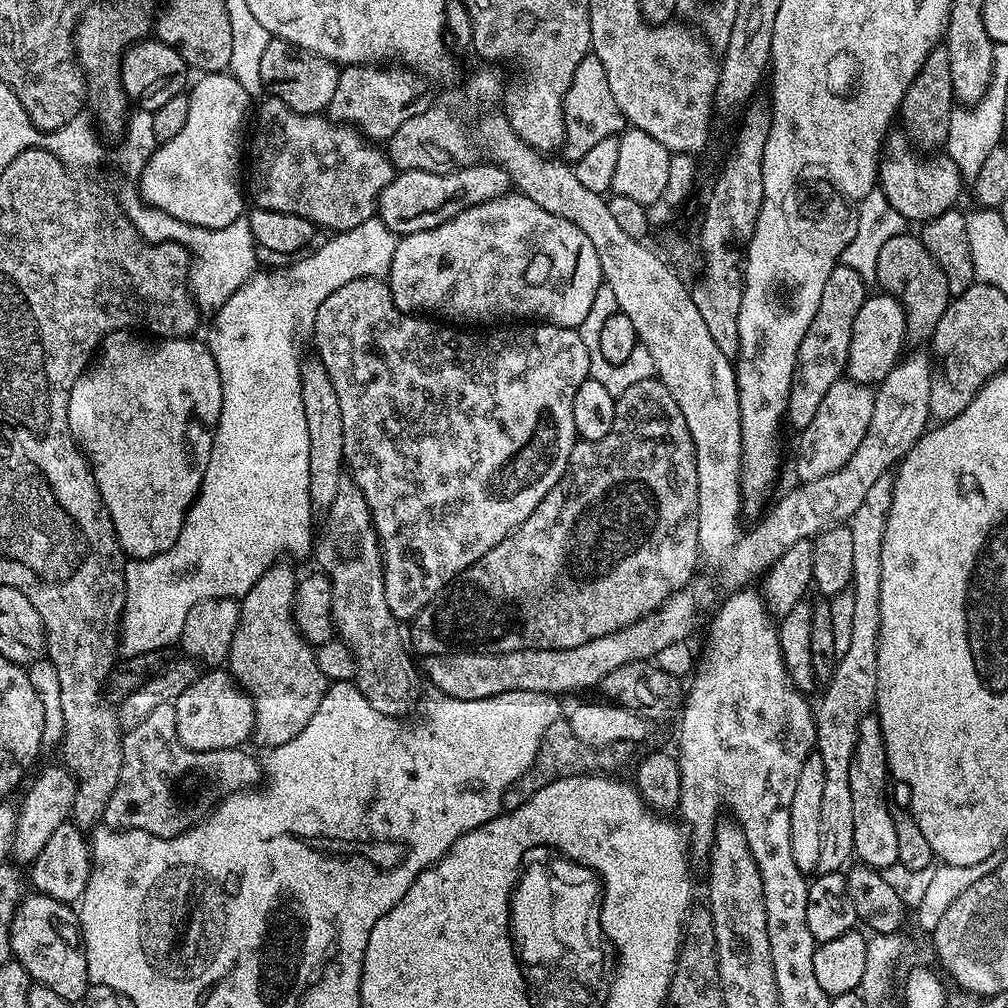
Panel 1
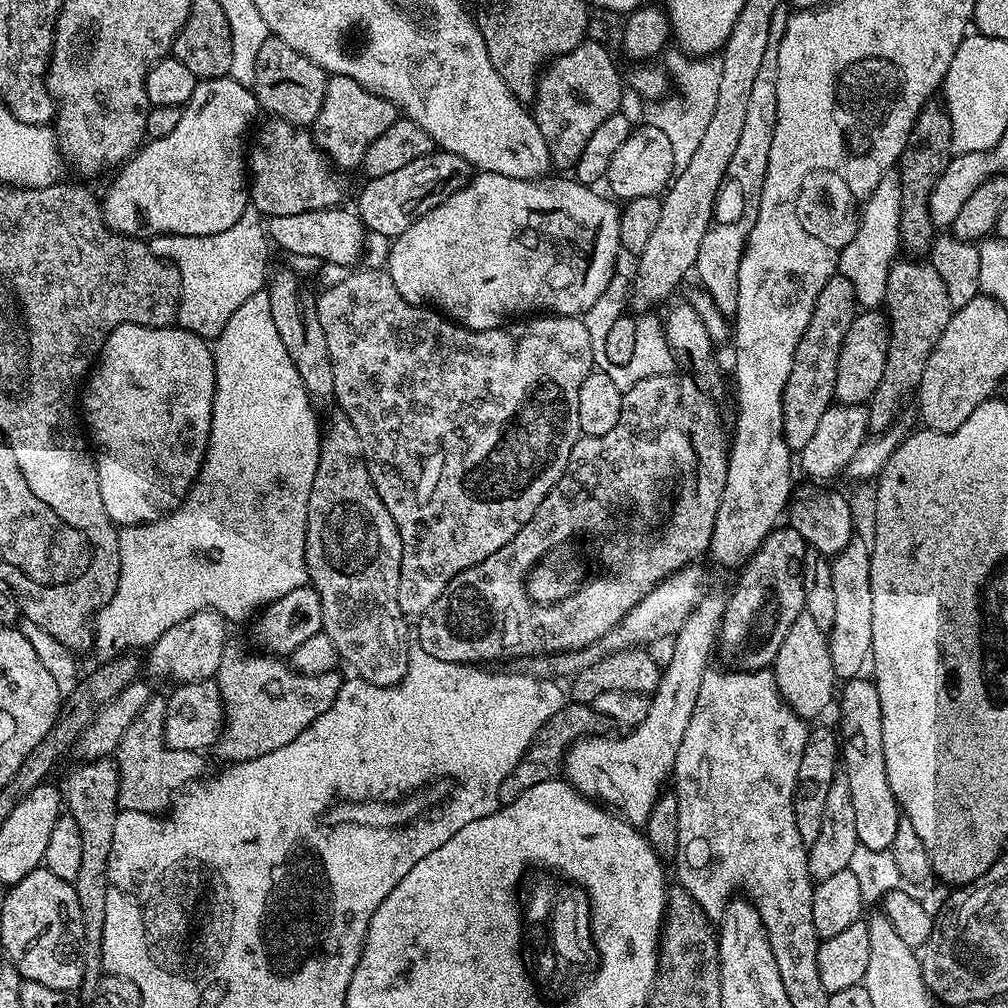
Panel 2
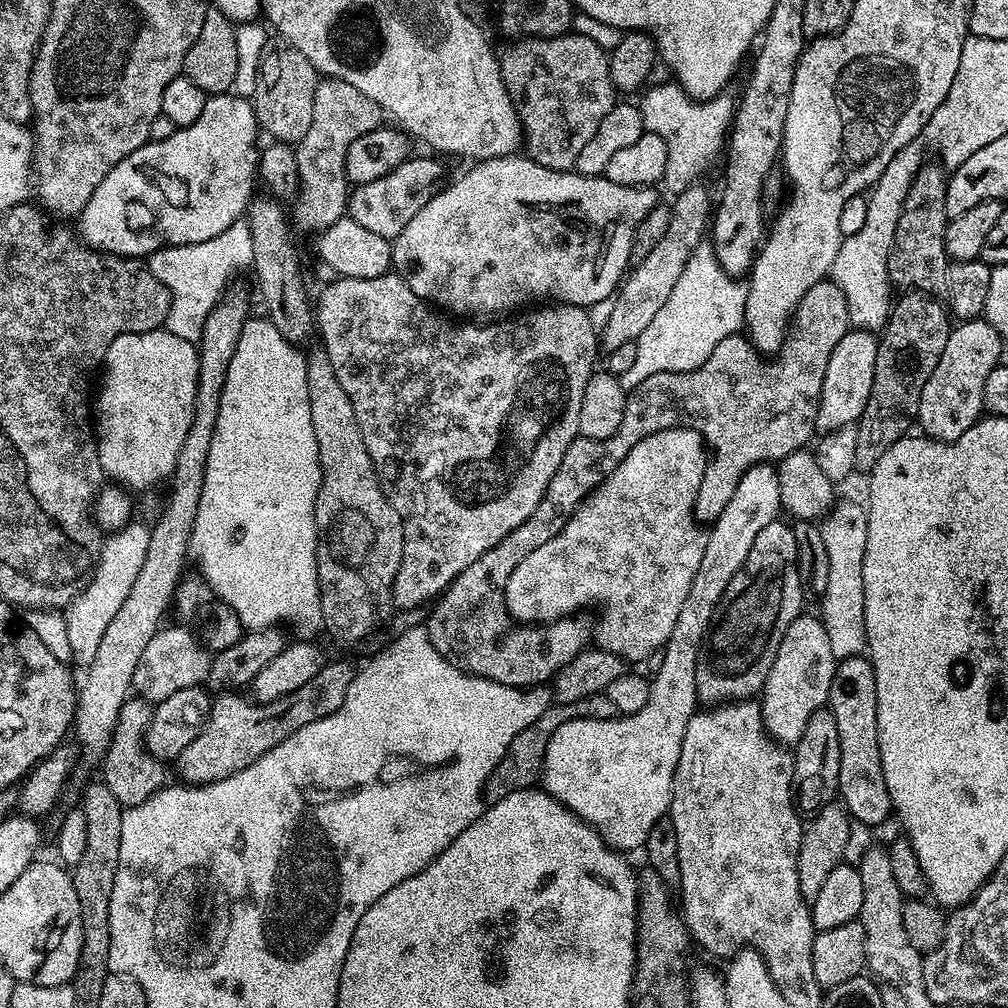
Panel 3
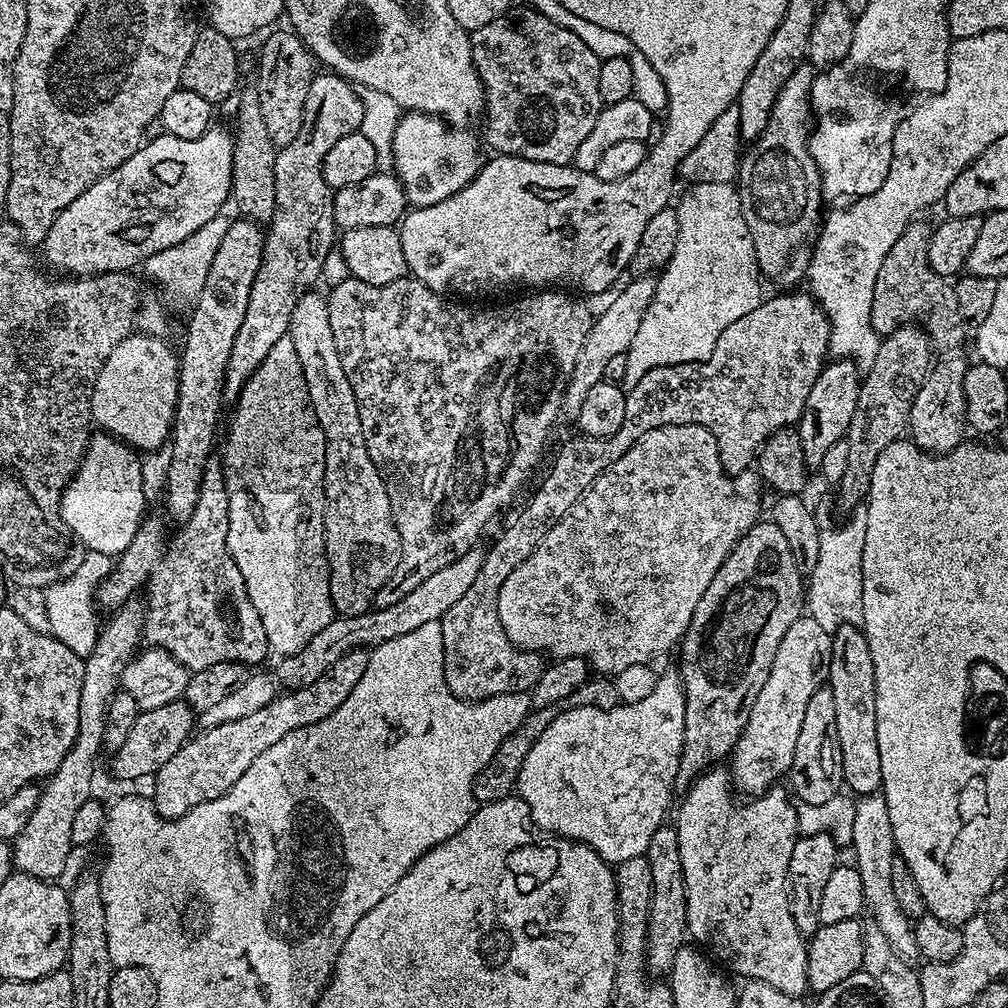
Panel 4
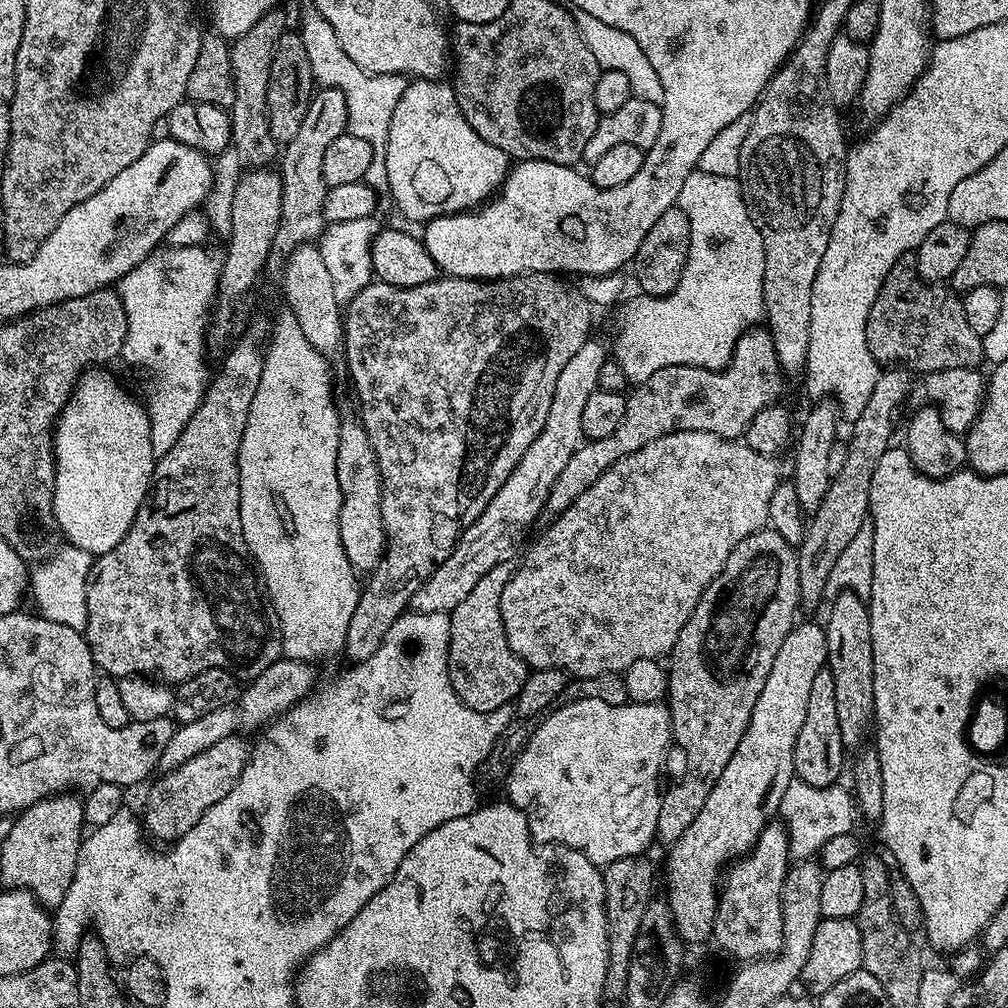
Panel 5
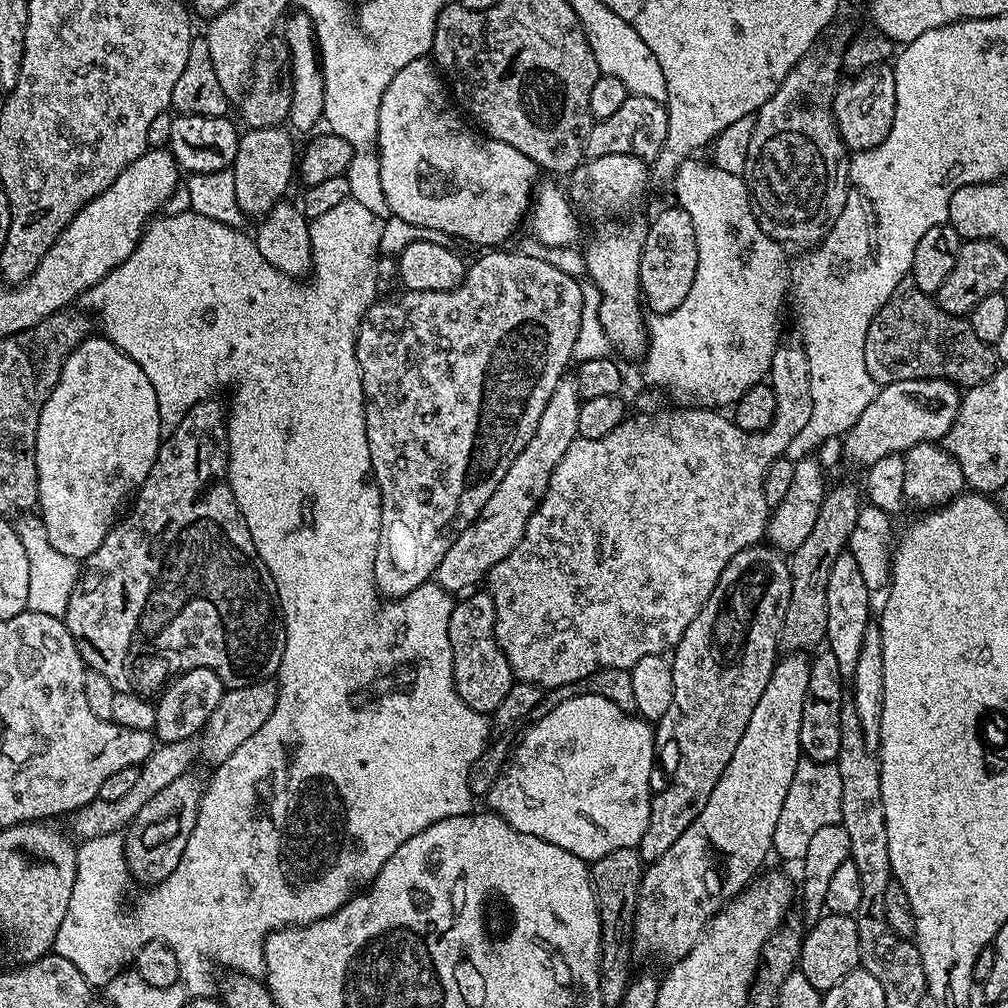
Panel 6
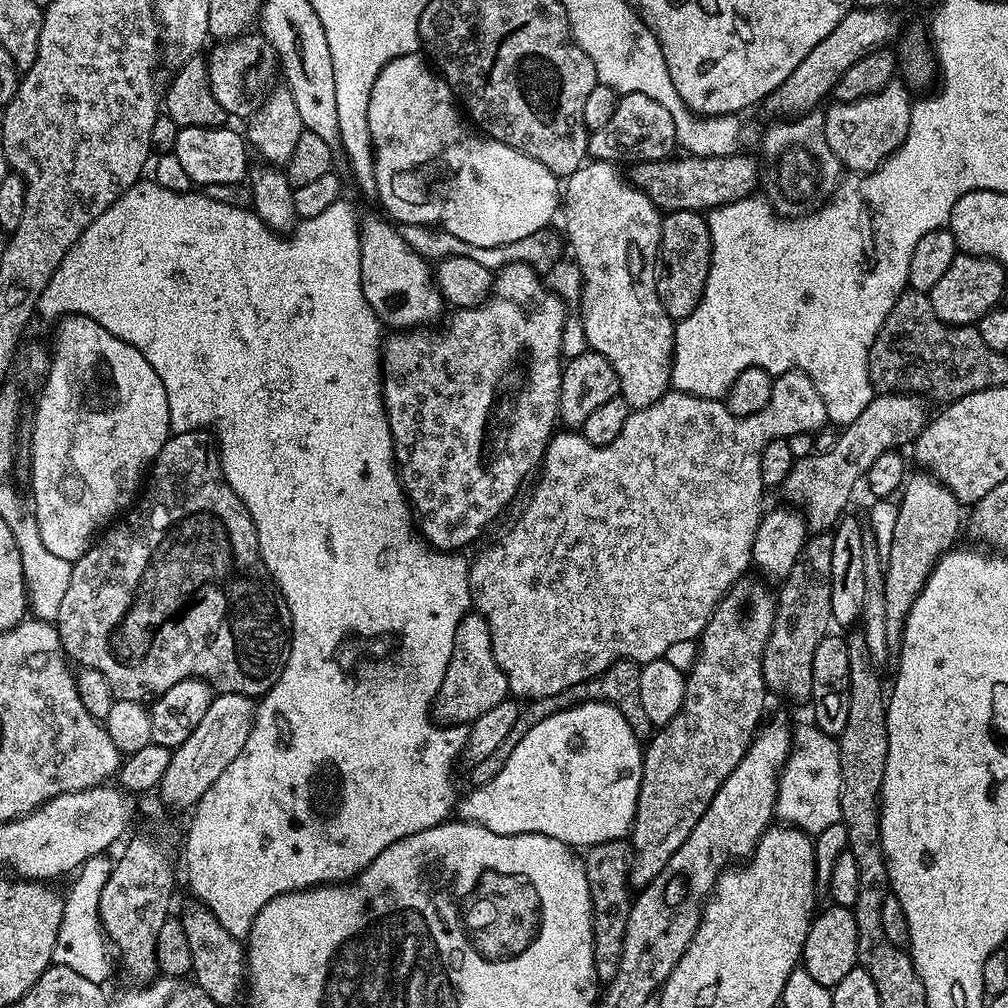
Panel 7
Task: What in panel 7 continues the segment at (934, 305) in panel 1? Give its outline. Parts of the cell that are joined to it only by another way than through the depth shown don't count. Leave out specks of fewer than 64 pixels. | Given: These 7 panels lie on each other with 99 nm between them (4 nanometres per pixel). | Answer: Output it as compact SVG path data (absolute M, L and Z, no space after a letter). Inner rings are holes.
M816 534L804 545L794 570L779 585L776 617L762 658L764 687L788 700L811 701L814 650L833 627L830 610L830 558L832 537Z

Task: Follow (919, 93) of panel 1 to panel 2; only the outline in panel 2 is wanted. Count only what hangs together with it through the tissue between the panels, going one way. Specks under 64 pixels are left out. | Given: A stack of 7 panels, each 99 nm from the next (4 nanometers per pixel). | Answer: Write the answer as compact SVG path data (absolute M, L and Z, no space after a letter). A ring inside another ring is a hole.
M929 102L918 114L910 130L908 147L898 161L900 174L900 243L908 254L924 254L931 249L934 225L928 213L928 196L934 190L942 170L952 161L952 127L948 109L940 102Z

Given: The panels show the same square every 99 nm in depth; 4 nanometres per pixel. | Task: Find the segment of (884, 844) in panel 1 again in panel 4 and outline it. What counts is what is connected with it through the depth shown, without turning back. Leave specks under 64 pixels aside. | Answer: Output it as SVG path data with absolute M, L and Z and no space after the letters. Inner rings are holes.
M847 624L832 633L826 687L834 694L838 746L842 746L842 774L847 791L857 797L879 793L882 754L878 754L878 714L874 714L874 658L870 658L870 646L864 637L863 627Z

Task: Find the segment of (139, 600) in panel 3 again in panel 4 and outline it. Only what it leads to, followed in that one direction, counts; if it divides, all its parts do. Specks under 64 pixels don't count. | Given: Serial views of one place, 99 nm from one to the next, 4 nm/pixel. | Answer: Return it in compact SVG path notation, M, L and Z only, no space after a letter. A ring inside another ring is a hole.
M236 218L231 221L226 232L226 238L222 238L222 246L218 246L218 254L214 256L214 262L210 266L210 274L206 274L206 286L202 286L202 294L196 299L195 304L191 305L190 313L192 317L188 320L188 333L184 336L184 353L179 353L178 359L180 362L180 393L178 394L178 402L176 403L176 418L172 425L170 433L170 449L172 448L172 457L168 460L168 493L165 494L164 500L168 503L169 521L183 522L190 518L190 514L194 514L194 506L200 497L202 490L202 482L204 475L208 469L210 461L213 459L212 447L216 444L216 427L220 424L220 411L224 408L226 397L224 395L224 379L226 378L226 370L230 362L230 350L234 350L234 338L238 338L238 330L242 327L242 318L246 318L246 306L250 306L250 289L254 287L254 278L258 278L258 270L262 266L262 254L264 253L264 237L265 229L261 227L255 220L247 218ZM136 598L128 600L111 613L112 618L97 631L94 650L84 657L82 702L78 704L78 734L74 738L74 746L66 758L62 758L58 770L47 777L38 798L38 806L34 806L34 814L27 819L22 834L11 841L12 862L17 872L25 872L39 880L56 882L68 868L68 855L74 851L70 838L74 810L79 810L82 802L94 796L92 779L96 776L96 759L104 748L106 710L112 695L121 691L122 670L137 655L142 644L146 608L138 601Z

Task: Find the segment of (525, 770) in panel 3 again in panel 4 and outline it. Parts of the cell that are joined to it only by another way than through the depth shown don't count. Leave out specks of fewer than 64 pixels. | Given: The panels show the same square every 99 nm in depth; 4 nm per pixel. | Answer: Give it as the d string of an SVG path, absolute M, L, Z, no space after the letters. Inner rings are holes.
M590 678L585 684L578 686L578 690L574 690L574 694L570 694L570 698L562 698L562 702L558 702L554 706L533 708L528 717L520 723L518 730L510 733L498 746L498 750L494 750L494 758L490 758L490 762L486 762L486 766L482 766L482 770L478 770L472 783L474 798L480 804L489 804L495 800L505 800L507 796L513 795L516 779L522 770L522 762L526 762L526 754L530 754L530 746L534 746L534 742L538 742L538 738L542 738L542 730L546 730L546 726L550 726L550 722L554 722L554 718L558 718L560 712L574 710L578 706L594 706L598 710L610 710L619 704L618 690L611 679Z

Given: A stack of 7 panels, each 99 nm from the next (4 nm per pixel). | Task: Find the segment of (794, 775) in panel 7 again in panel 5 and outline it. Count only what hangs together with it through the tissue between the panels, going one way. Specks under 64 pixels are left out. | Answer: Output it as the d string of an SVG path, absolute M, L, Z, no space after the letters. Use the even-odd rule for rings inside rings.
M797 780L787 787L778 814L788 832L788 853L795 861L811 859L831 838L853 831L854 798L848 790L846 792L840 787L835 784L818 788Z

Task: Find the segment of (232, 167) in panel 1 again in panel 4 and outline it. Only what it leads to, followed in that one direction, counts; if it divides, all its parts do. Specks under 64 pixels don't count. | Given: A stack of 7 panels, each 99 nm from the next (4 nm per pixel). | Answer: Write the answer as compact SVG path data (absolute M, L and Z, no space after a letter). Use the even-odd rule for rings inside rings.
M219 126L209 128L202 138L187 140L166 135L141 144L122 166L98 178L86 194L78 194L78 198L58 214L42 245L45 258L60 271L57 273L72 278L96 276L100 272L127 272L135 269L135 264L136 267L143 265L151 256L184 243L194 230L202 230L206 222L225 211L224 203L229 203L232 194L233 149L233 133L223 132Z

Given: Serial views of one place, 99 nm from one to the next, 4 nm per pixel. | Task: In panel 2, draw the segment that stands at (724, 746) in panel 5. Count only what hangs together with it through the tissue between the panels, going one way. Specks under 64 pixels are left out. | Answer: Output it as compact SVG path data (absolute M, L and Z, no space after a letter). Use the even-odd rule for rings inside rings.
M777 526L760 544L758 551L748 557L743 565L740 577L732 588L732 593L727 593L724 602L724 617L720 623L718 633L718 656L725 660L725 665L742 672L759 672L767 669L775 660L778 650L782 646L782 638L794 626L794 618L804 610L804 591L800 577L800 564L804 560L806 545L802 534L791 526Z

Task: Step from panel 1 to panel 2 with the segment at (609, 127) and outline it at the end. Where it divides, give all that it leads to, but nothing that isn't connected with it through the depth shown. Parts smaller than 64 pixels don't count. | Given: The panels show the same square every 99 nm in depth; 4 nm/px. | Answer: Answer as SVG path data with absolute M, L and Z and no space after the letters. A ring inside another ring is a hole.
M586 38L574 46L574 50L557 56L539 73L530 111L538 122L538 130L542 130L542 138L546 138L553 169L575 169L594 130L598 130L598 126L606 122L610 114L621 111L622 72L620 76L611 54L604 46L601 41Z

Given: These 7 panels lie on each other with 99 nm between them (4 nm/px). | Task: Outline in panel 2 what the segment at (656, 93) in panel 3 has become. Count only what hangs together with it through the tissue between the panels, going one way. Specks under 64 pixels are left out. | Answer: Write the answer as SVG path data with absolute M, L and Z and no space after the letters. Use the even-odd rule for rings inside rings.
M672 46L662 54L662 67L669 81L676 88L679 96L666 96L657 101L651 101L646 107L645 123L657 126L670 141L674 153L673 177L685 169L690 155L698 150L703 131L714 114L715 103L718 100L719 81L722 78L722 54L712 53L709 56L689 56L683 49Z

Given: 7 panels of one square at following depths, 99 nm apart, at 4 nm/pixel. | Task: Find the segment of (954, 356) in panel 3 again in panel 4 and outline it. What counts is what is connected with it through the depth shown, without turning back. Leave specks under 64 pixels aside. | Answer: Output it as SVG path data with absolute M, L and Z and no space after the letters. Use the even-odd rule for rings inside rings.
M944 360L933 363L932 370L922 382L918 394L914 398L914 406L910 406L910 418L906 429L907 435L913 444L916 444L924 452L943 454L953 452L959 444L965 443L966 436L966 400L964 393L964 376L967 374L969 361Z

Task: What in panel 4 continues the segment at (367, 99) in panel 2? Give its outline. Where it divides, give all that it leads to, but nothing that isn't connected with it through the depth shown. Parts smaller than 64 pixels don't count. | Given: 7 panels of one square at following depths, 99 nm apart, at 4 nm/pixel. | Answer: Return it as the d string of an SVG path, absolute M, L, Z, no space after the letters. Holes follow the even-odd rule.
M317 74L310 82L310 94L306 98L304 129L294 138L294 142L283 145L276 153L274 162L274 186L276 187L276 209L264 237L262 266L258 278L254 278L254 287L250 289L250 306L246 306L246 318L242 318L242 327L238 338L234 338L234 350L230 350L230 362L224 379L224 395L228 398L239 397L244 385L252 374L266 362L266 354L276 343L287 336L290 318L294 306L305 291L320 276L320 267L328 260L328 251L333 250L338 240L338 229L334 218L334 189L328 185L323 174L324 159L330 154L338 138L360 131L364 118L364 102L361 93L349 81L339 74Z

